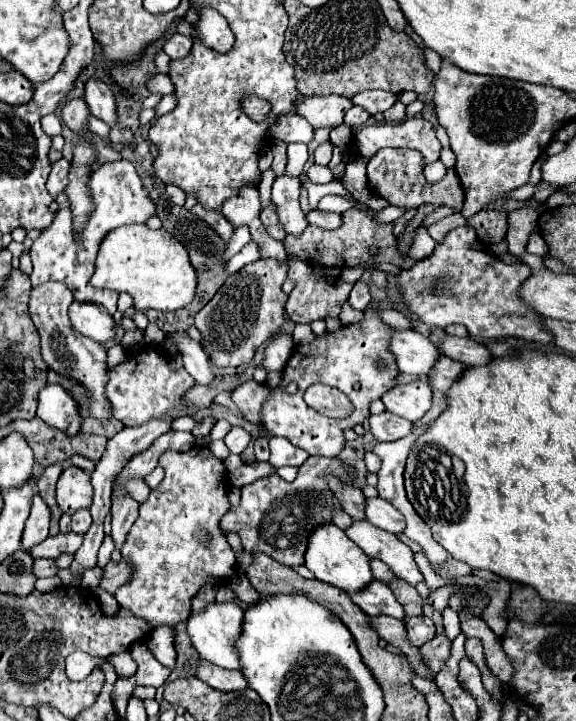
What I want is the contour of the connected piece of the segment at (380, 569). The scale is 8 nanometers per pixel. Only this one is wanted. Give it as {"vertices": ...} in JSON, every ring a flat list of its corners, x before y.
{"vertices":[[369,559,369,565,371,565,371,573,373,573,373,579,381,581,383,585,389,585,393,579,395,579,395,573,391,571,391,567,387,567,387,563,379,561,379,559]]}

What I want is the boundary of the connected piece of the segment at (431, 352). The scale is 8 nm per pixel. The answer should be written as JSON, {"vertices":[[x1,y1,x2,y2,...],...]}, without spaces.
{"vertices":[[393,329,389,351,401,373,429,375,435,359,439,357,437,347,413,329]]}

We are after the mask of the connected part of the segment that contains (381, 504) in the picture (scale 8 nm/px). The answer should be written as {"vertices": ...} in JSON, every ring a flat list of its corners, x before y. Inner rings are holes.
{"vertices":[[381,497,365,499,365,519,373,523,375,527,389,531,389,533,403,531,403,515,389,501]]}

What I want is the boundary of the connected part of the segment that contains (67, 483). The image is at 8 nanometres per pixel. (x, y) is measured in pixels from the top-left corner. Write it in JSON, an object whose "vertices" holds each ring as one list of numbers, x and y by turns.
{"vertices":[[75,465,65,467,57,481,57,503,61,511,73,513,79,507,91,507,91,497,93,487,89,481,89,473]]}

